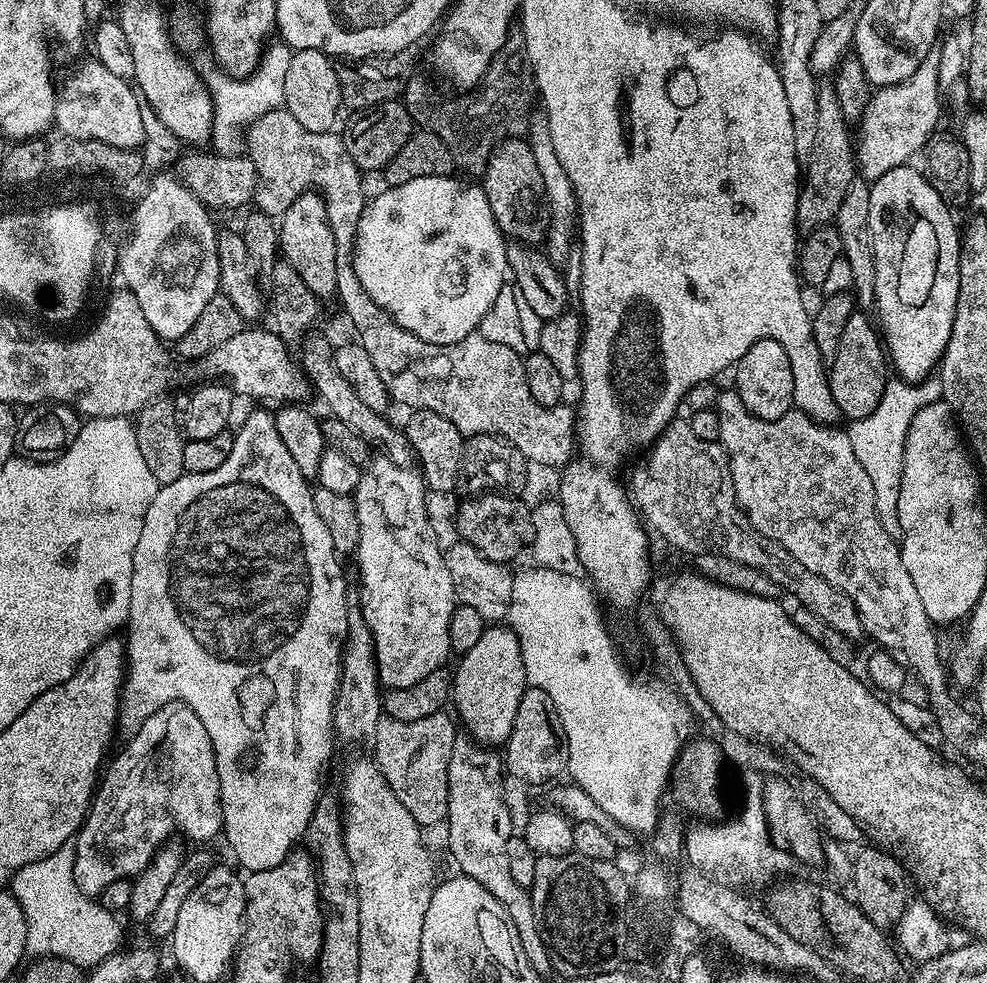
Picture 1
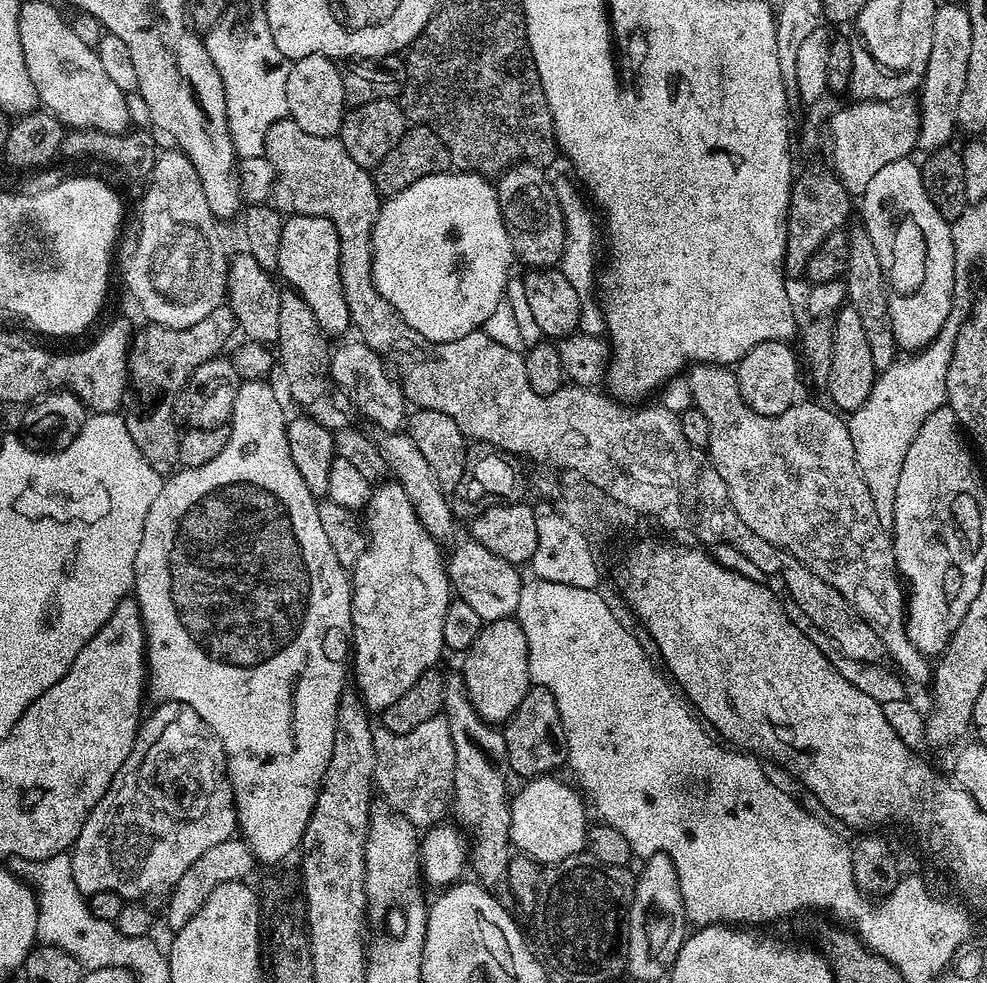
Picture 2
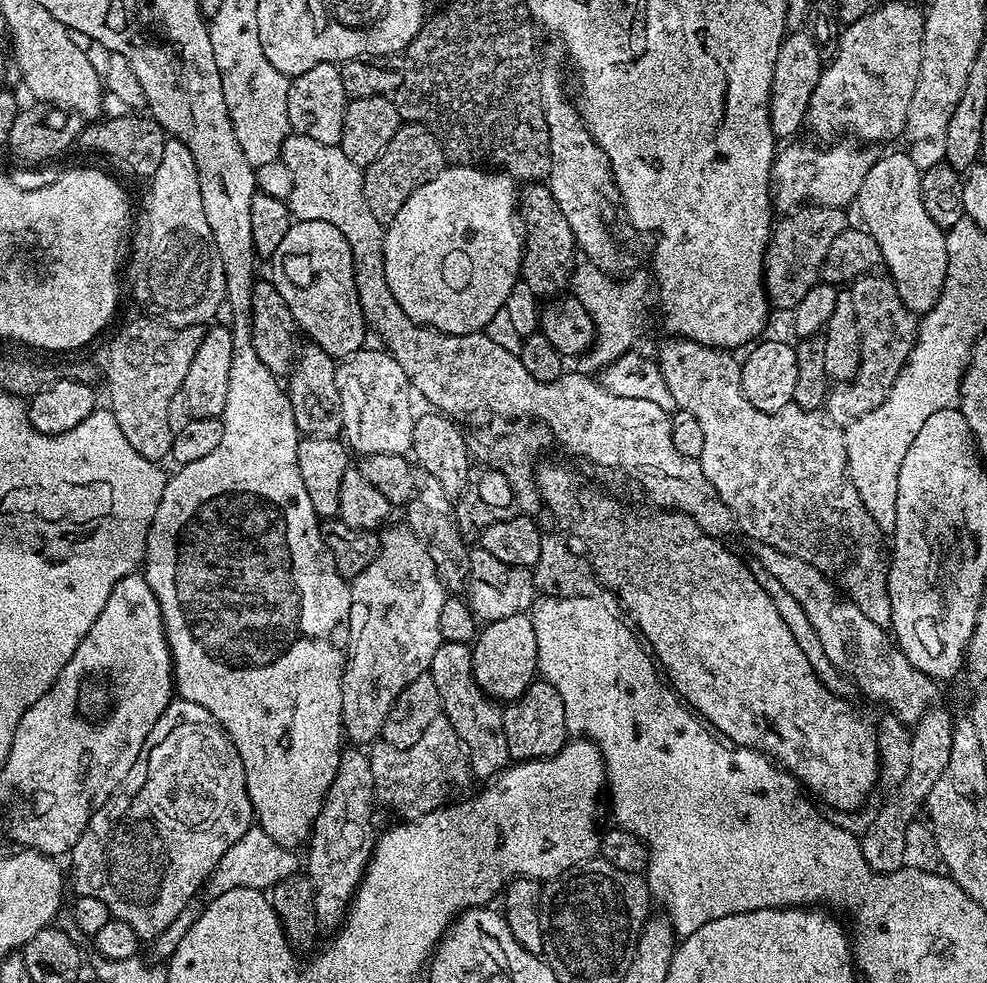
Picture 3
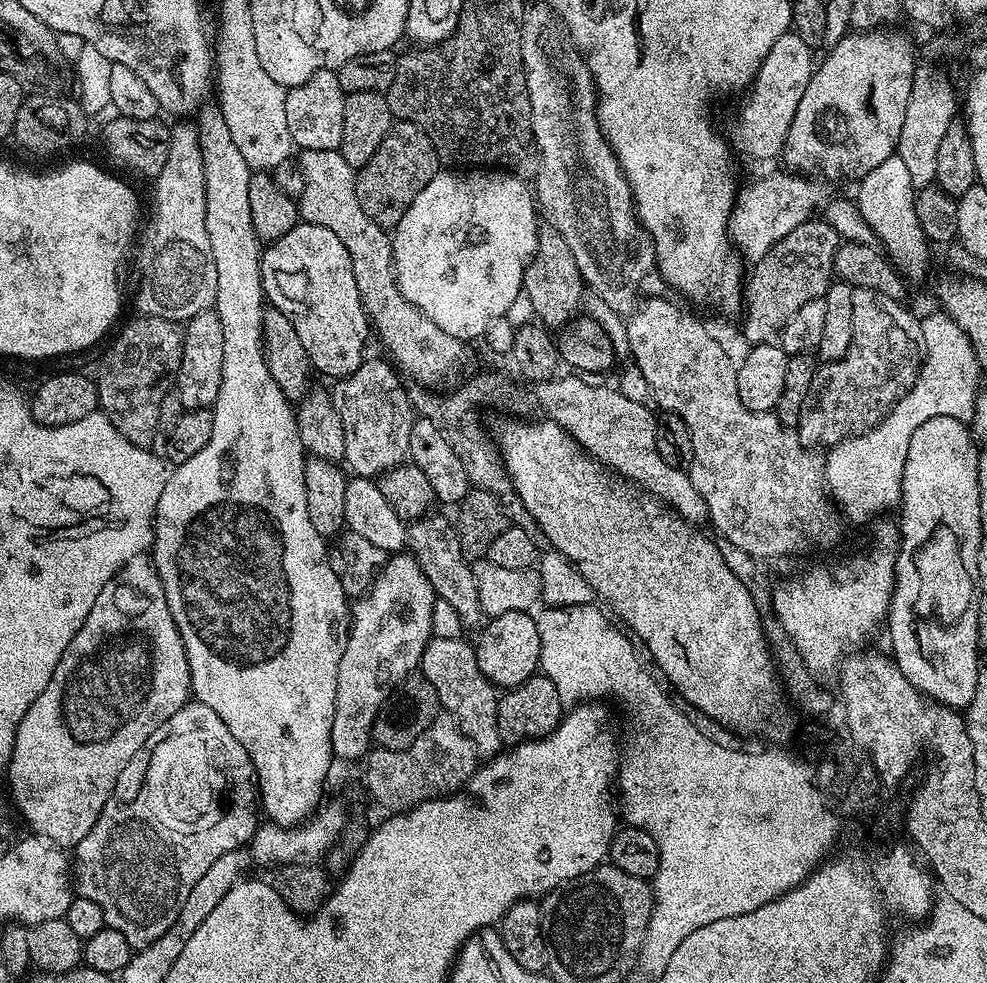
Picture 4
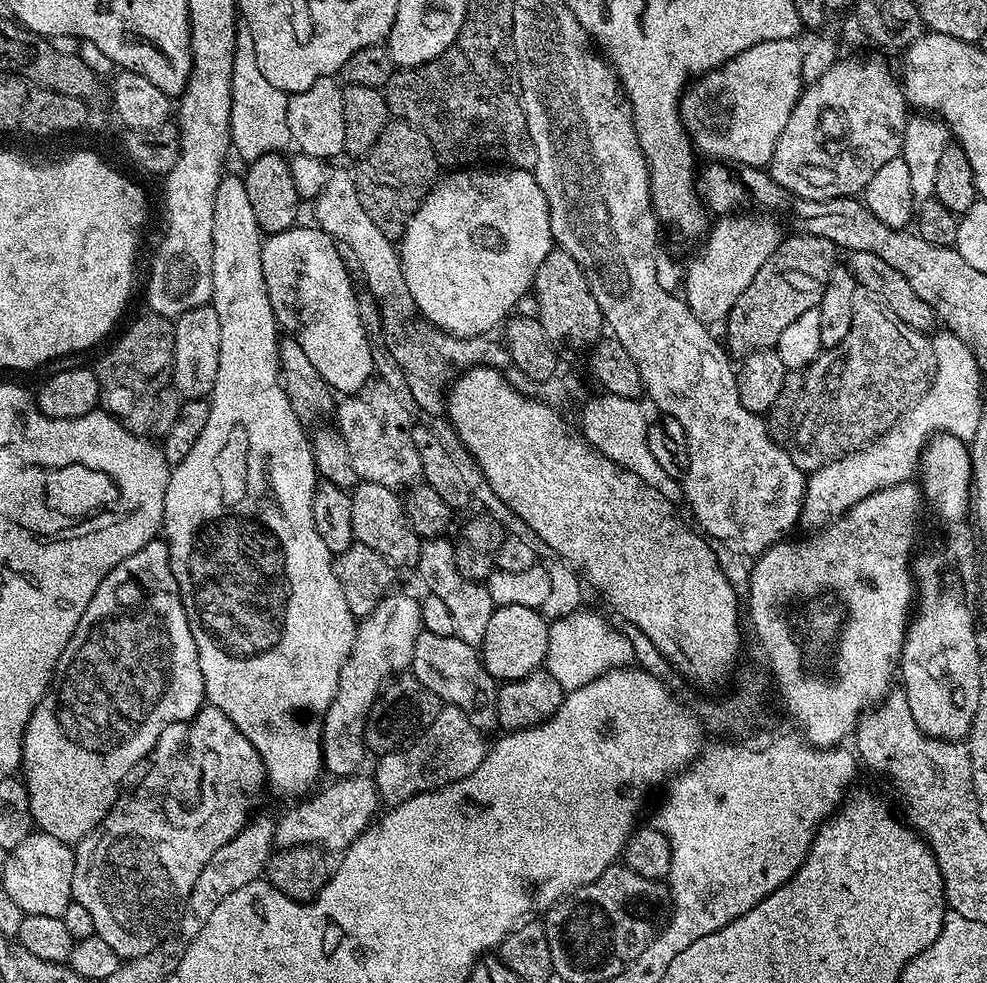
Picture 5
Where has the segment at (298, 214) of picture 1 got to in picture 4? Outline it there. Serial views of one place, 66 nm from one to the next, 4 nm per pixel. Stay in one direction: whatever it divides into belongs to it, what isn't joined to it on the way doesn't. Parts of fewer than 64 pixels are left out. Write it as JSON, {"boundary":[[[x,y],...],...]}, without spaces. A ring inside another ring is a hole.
{"boundary":[[[298,222],[294,226],[294,230],[290,230],[290,234],[286,234],[281,240],[271,241],[271,243],[263,249],[260,257],[260,273],[262,274],[262,284],[264,285],[264,295],[267,303],[271,305],[271,307],[282,310],[282,314],[286,314],[290,318],[290,322],[298,334],[298,339],[301,340],[302,346],[306,346],[306,354],[310,358],[313,369],[315,369],[319,375],[321,372],[324,376],[332,376],[331,378],[343,378],[350,374],[354,374],[354,370],[358,370],[358,366],[364,363],[366,359],[364,347],[368,344],[370,325],[368,323],[368,315],[364,313],[362,298],[358,294],[358,282],[354,282],[354,266],[352,265],[352,259],[346,250],[346,246],[342,246],[342,238],[338,238],[338,234],[334,234],[334,230],[326,230],[326,226]]]}

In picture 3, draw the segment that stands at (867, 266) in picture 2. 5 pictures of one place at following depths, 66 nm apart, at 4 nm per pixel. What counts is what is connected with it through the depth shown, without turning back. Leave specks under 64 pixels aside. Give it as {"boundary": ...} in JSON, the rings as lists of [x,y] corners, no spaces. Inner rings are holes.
{"boundary":[[[887,275],[860,276],[852,281],[846,294],[850,302],[854,302],[854,315],[858,318],[860,365],[854,380],[847,381],[846,386],[833,387],[826,397],[826,415],[837,426],[846,426],[851,420],[856,420],[879,406],[894,378],[898,378],[902,366],[908,361],[918,331],[913,313],[898,298],[896,287]]]}

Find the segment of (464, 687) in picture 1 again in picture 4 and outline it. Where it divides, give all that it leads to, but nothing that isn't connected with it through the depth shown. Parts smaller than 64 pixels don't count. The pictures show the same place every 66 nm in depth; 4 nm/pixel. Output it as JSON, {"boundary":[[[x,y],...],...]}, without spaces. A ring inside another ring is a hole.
{"boundary":[[[511,612],[491,617],[487,621],[488,625],[485,623],[479,629],[480,637],[474,640],[478,666],[497,689],[516,688],[531,676],[537,675],[540,666],[540,639],[536,622],[537,617],[528,612]]]}

